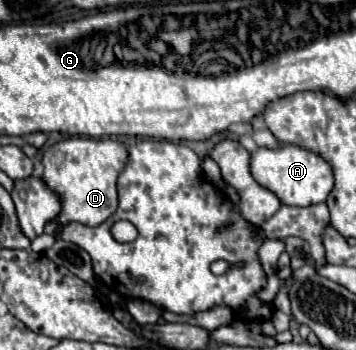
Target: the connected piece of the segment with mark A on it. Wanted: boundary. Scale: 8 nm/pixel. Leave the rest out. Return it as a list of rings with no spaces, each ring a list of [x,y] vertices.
[[[282,144],[276,150],[258,148],[256,152],[252,152],[252,178],[256,178],[260,186],[272,190],[286,206],[320,204],[328,198],[334,182],[332,168],[324,158],[292,144]]]

